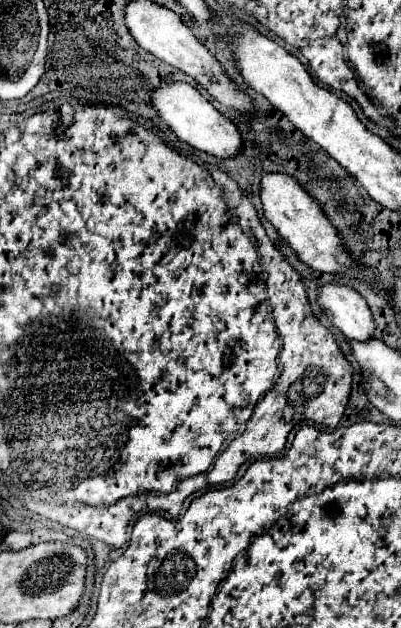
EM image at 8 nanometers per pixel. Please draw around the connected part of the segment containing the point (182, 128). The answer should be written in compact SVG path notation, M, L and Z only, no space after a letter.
M185 82L165 84L163 88L159 88L151 94L151 104L159 112L159 116L165 120L165 124L177 134L177 138L191 144L193 148L207 152L211 156L217 156L217 158L233 158L233 156L241 154L243 138L241 138L237 126L227 116L217 112L203 98L203 94L197 88L193 88Z

